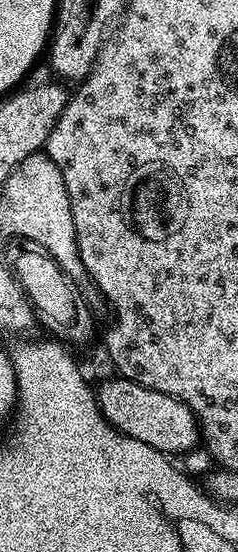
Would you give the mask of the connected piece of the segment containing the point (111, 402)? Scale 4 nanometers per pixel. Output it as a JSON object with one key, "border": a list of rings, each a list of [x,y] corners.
{"border":[[[124,377],[112,378],[95,392],[100,418],[112,430],[135,437],[135,441],[143,441],[143,445],[151,445],[151,449],[159,449],[170,457],[180,457],[198,446],[199,424],[183,401]]]}

